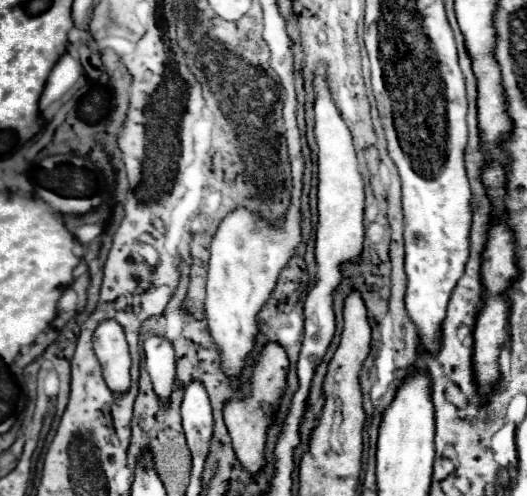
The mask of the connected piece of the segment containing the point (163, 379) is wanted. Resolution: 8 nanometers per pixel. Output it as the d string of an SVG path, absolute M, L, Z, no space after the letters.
M151 336L145 342L145 356L147 356L147 372L151 376L153 392L163 406L171 402L171 390L175 386L175 354L173 346L167 338Z

